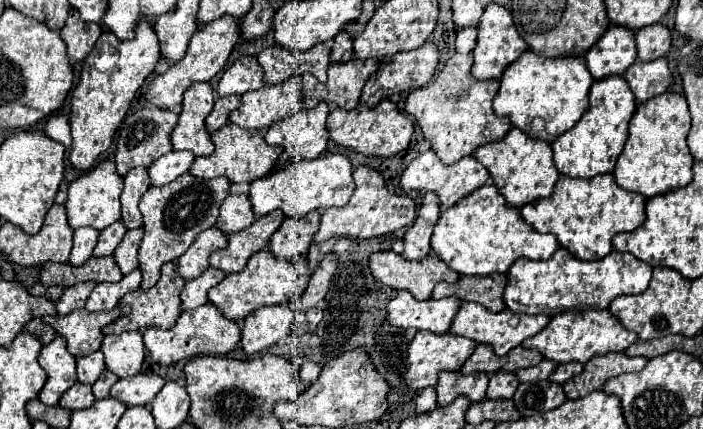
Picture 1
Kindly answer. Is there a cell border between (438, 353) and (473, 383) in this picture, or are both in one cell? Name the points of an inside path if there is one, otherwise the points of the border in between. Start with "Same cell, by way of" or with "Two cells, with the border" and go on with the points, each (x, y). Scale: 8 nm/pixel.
Two cells, with the border (435, 386), (439, 378), (439, 373), (442, 370), (461, 371)

